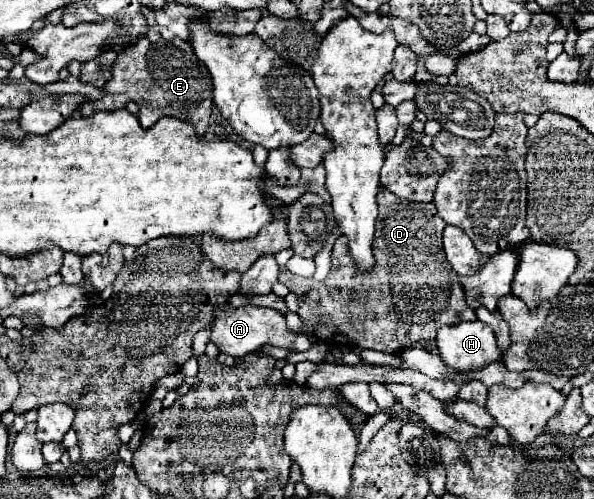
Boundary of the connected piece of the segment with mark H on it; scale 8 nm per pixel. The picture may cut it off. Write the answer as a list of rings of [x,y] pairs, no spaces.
[[[464,321],[438,329],[436,345],[444,363],[454,371],[482,369],[500,359],[492,329],[480,321]]]

